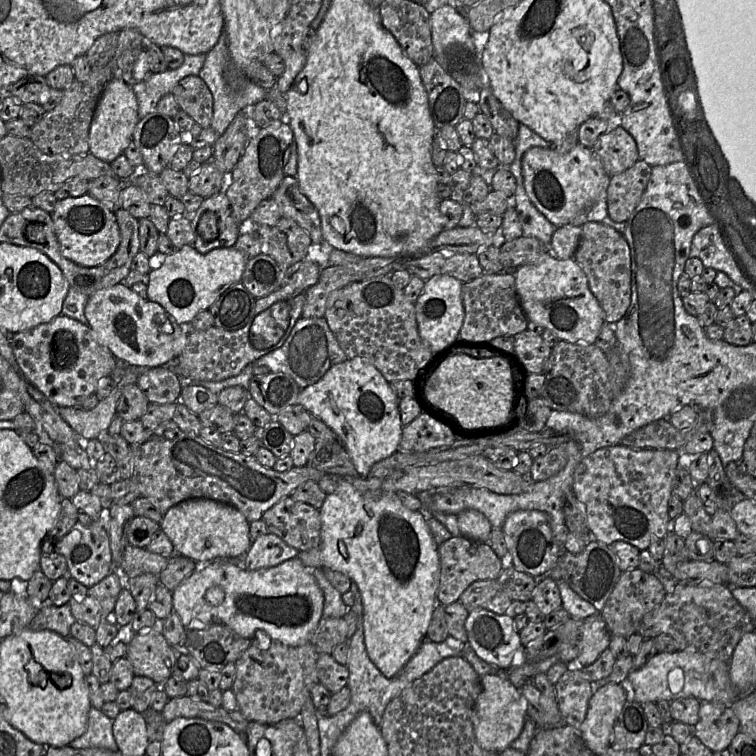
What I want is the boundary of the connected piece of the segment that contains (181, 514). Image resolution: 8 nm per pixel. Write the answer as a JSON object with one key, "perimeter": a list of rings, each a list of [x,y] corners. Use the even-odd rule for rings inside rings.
{"perimeter":[[[189,499],[172,506],[159,523],[160,529],[171,541],[175,554],[180,554],[197,564],[209,563],[213,560],[239,560],[248,550],[251,540],[249,522],[233,506],[210,499]]]}

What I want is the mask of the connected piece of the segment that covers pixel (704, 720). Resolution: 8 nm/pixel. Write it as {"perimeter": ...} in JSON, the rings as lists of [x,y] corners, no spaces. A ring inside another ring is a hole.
{"perimeter":[[[701,702],[699,720],[693,727],[693,732],[694,736],[711,751],[716,752],[727,749],[739,731],[739,719],[730,705],[716,702]]]}

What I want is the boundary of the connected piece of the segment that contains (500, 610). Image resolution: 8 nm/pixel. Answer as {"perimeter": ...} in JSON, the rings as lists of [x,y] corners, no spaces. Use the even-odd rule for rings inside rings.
{"perimeter":[[[482,580],[469,585],[460,596],[459,602],[468,612],[480,608],[503,615],[512,600],[497,580]]]}

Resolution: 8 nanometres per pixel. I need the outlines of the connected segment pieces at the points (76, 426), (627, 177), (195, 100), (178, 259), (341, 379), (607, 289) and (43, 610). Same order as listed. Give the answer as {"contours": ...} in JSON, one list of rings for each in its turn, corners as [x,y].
{"contours":[[[[116,388],[110,395],[90,410],[80,407],[57,407],[61,418],[72,428],[80,439],[97,439],[107,432],[123,388]]],[[[638,159],[630,168],[610,177],[606,211],[615,222],[626,222],[638,205],[651,175],[651,166]]],[[[187,76],[173,88],[172,93],[182,111],[202,128],[209,127],[213,116],[213,97],[198,76]]],[[[186,244],[148,273],[147,298],[160,304],[179,325],[189,324],[200,311],[209,309],[229,286],[241,282],[249,258],[234,246],[200,253],[192,244]]],[[[347,358],[331,366],[319,381],[301,389],[297,404],[303,406],[311,415],[321,419],[336,434],[361,477],[367,477],[375,463],[399,450],[403,430],[399,398],[380,371],[365,359]]],[[[587,222],[582,227],[580,243],[573,256],[588,279],[588,286],[605,313],[605,321],[616,324],[631,302],[631,256],[623,234],[600,222]]],[[[46,603],[39,606],[39,610],[28,628],[35,631],[51,630],[60,636],[68,637],[75,621],[68,603],[61,606]]]]}

